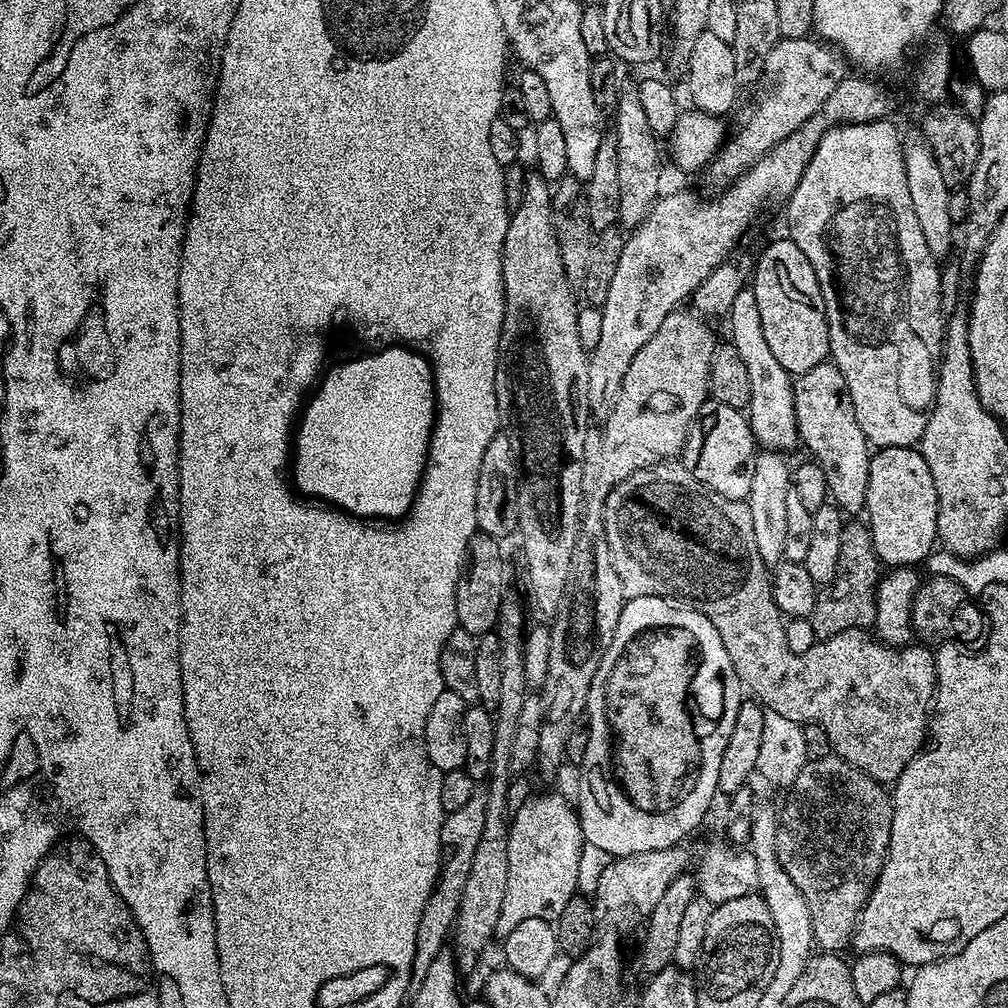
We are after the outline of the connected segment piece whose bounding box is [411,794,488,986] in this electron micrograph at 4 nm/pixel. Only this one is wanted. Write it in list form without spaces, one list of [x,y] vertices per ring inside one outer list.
[[[477,794],[465,802],[459,810],[447,813],[440,831],[440,872],[436,875],[436,889],[426,898],[426,906],[422,910],[422,919],[418,922],[418,938],[414,938],[414,960],[412,962],[413,985],[419,986],[422,978],[434,963],[434,958],[445,951],[446,943],[456,927],[458,902],[462,902],[462,886],[466,886],[466,878],[470,875],[470,866],[474,862],[474,854],[478,851],[478,841],[482,838],[482,825],[486,822],[487,795]]]

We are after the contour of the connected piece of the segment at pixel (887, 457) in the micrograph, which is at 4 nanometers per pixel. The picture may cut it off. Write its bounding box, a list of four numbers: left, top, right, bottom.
[866,447,938,566]

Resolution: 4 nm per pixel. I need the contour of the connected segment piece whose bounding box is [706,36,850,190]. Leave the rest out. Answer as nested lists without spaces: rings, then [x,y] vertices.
[[[808,36],[779,40],[774,50],[770,50],[764,67],[764,76],[772,79],[772,85],[757,102],[756,109],[745,118],[736,136],[729,135],[709,162],[706,169],[709,182],[716,190],[723,190],[736,181],[755,160],[765,156],[774,145],[782,142],[782,138],[788,138],[802,122],[809,120],[849,72],[850,65],[844,53],[827,42]]]

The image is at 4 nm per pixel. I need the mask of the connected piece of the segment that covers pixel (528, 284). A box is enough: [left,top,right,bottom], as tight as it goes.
[496,174,590,618]

